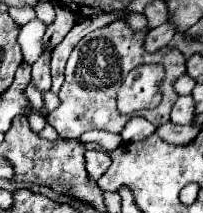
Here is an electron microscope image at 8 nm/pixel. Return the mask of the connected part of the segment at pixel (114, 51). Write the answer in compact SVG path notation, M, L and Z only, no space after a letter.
M113 21L101 29L91 31L75 45L75 49L71 51L71 57L67 61L67 67L65 67L65 83L59 91L61 105L47 115L47 123L59 133L59 137L79 139L85 131L91 131L91 129L103 129L103 131L111 131L111 133L123 131L129 117L119 115L119 111L115 107L117 89L123 83L123 77L131 69L135 69L137 65L143 65L143 63L161 63L161 65L165 65L167 75L165 75L165 97L163 97L161 105L155 107L153 111L143 111L141 115L145 119L149 119L153 125L161 125L161 123L169 121L171 107L173 107L175 99L179 97L175 93L173 85L181 75L187 73L185 57L179 49L171 49L171 47L163 47L155 53L149 53L145 49L147 33L149 33L147 27L141 31L133 31L125 21Z

